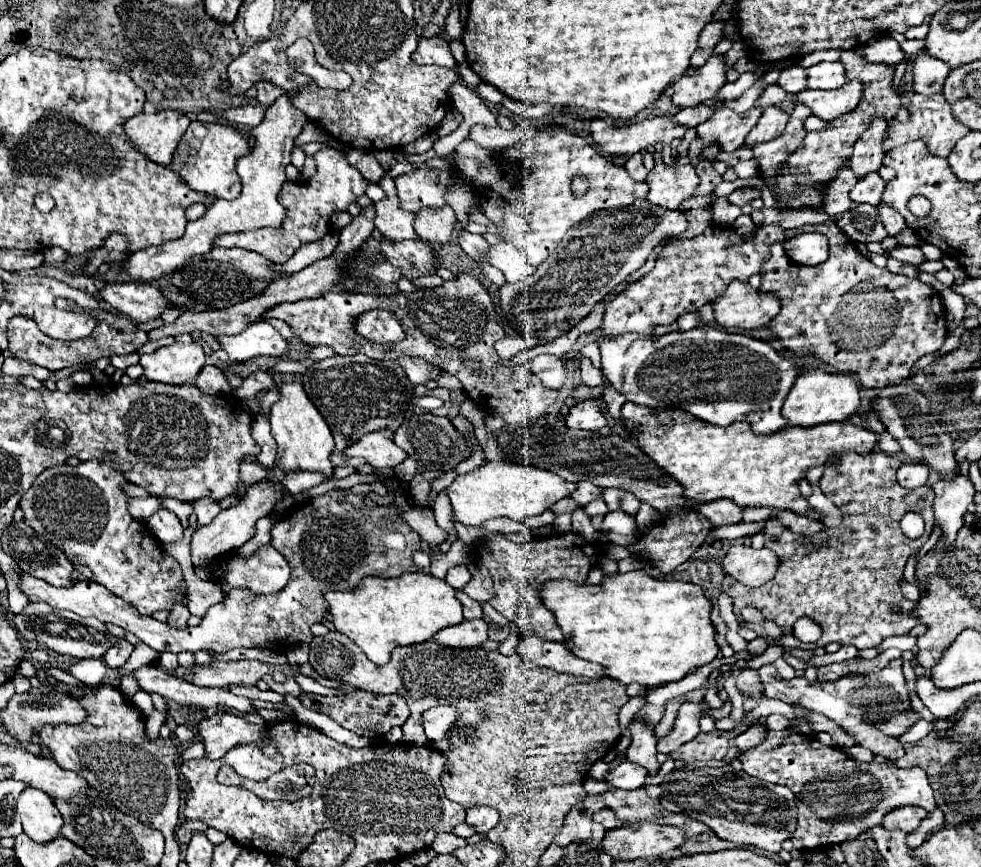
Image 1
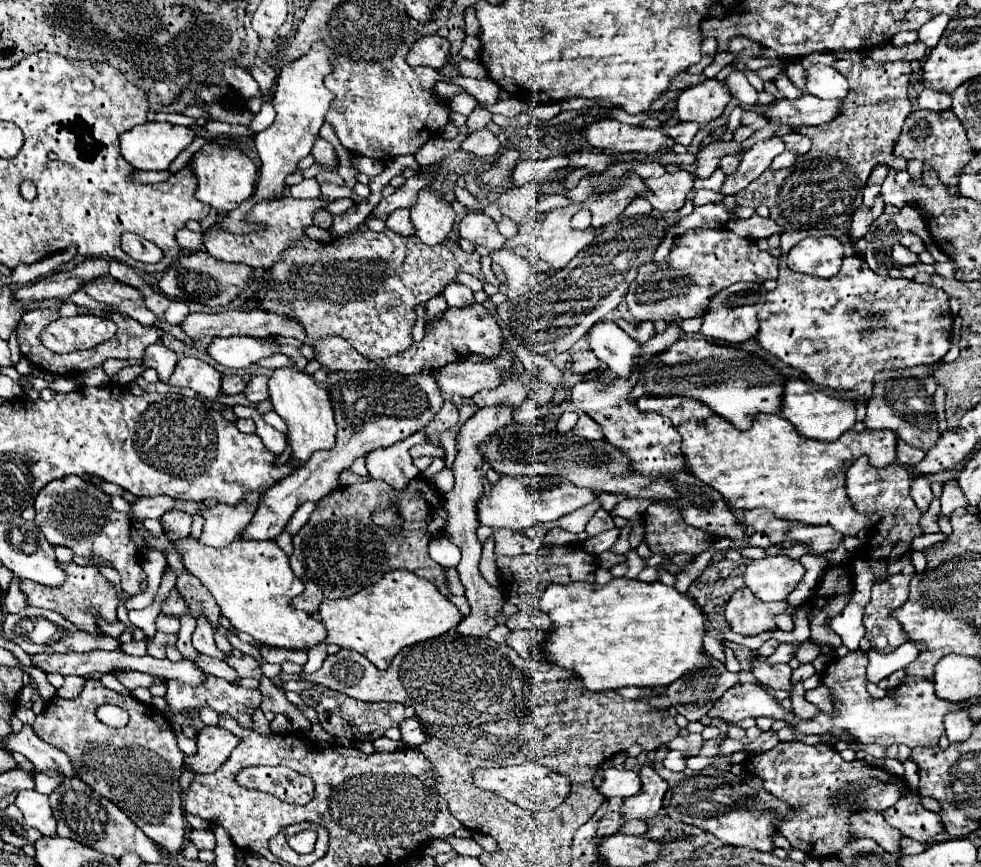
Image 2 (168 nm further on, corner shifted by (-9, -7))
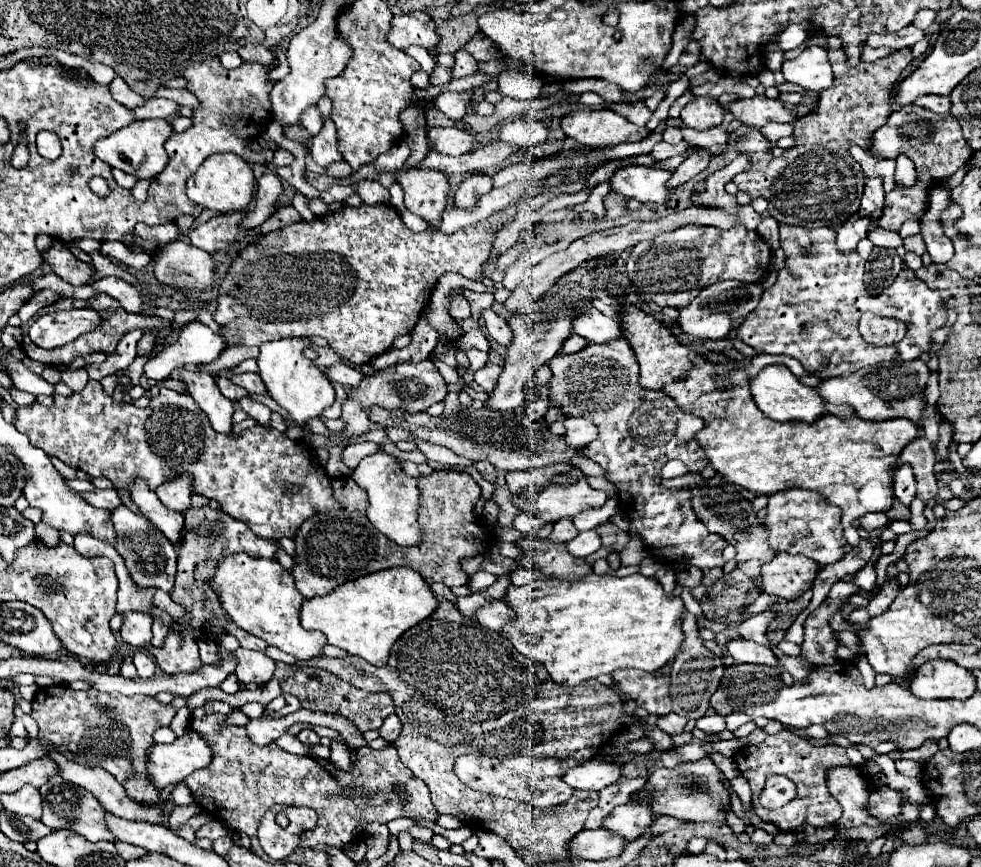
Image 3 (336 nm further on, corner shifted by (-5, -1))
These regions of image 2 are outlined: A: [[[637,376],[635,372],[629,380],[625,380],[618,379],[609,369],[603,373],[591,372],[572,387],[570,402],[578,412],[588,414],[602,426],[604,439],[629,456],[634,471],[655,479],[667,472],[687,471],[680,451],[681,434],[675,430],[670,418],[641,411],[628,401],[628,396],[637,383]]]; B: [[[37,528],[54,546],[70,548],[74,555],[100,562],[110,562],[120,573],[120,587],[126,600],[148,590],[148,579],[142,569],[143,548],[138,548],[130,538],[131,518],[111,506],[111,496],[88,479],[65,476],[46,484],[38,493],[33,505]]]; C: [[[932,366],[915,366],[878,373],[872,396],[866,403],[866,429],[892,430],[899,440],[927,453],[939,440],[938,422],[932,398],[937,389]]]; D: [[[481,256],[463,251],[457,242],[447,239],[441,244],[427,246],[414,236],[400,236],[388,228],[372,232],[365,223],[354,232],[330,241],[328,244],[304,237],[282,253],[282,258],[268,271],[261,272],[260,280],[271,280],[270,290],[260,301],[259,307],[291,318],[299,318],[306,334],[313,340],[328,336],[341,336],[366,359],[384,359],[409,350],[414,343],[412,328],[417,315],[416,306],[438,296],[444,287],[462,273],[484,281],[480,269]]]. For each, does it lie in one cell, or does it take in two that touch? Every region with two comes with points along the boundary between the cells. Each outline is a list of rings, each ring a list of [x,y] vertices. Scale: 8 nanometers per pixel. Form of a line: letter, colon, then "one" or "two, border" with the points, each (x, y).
A: one
B: one
C: one
D: one

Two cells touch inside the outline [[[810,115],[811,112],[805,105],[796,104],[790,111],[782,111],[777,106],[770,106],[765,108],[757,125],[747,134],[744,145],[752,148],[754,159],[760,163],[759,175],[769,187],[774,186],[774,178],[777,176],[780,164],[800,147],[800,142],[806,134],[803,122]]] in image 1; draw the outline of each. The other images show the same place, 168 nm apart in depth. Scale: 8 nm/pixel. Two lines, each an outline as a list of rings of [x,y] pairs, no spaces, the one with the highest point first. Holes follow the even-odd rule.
[[[796,104],[789,114],[789,121],[780,137],[752,148],[754,159],[760,163],[759,175],[769,187],[774,186],[774,178],[777,176],[780,164],[800,147],[800,142],[806,134],[803,122],[811,112],[805,105]]]
[[[777,106],[765,108],[757,125],[745,138],[745,147],[755,148],[755,145],[780,137],[790,118],[789,111],[782,111]]]

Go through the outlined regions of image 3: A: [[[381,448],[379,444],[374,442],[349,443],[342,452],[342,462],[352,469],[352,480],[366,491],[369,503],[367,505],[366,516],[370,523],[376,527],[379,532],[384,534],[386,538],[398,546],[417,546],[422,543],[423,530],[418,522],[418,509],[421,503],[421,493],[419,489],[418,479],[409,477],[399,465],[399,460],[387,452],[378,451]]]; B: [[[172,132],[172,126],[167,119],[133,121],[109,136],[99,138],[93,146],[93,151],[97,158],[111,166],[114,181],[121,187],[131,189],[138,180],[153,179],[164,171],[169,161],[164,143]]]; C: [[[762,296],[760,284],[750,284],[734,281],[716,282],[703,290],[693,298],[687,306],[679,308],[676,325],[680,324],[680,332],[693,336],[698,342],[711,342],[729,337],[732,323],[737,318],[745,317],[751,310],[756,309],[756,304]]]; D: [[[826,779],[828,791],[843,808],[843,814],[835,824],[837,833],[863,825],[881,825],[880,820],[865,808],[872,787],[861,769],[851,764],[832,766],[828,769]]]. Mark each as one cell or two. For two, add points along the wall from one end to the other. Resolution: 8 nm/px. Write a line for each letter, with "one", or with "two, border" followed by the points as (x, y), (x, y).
A: two, border (378, 452), (366, 455), (353, 471)
B: two, border (113, 169), (117, 168), (130, 173), (137, 180)
C: one
D: one

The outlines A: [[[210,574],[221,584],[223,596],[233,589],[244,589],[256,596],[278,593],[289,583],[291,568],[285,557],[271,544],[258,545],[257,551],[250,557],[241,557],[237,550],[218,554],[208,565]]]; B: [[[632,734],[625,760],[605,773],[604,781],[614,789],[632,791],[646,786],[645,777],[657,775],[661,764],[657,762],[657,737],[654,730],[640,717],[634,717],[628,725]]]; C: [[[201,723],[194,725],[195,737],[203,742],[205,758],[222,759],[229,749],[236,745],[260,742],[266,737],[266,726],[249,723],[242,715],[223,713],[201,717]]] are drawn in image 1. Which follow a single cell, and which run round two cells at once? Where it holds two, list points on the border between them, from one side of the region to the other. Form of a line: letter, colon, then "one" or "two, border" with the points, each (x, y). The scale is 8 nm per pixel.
A: one
B: two, border (625, 760), (631, 760), (639, 764), (647, 775)
C: one

